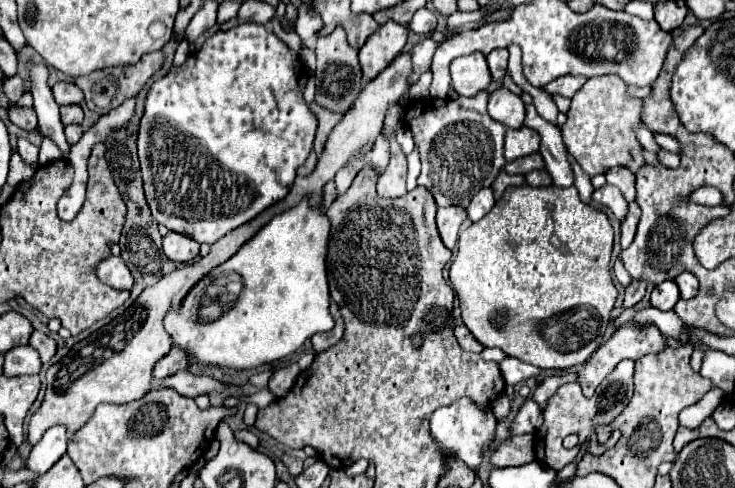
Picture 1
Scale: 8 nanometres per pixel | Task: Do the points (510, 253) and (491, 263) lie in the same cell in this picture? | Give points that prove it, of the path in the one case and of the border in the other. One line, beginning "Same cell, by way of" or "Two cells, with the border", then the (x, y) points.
Same cell, by way of (497, 252)

